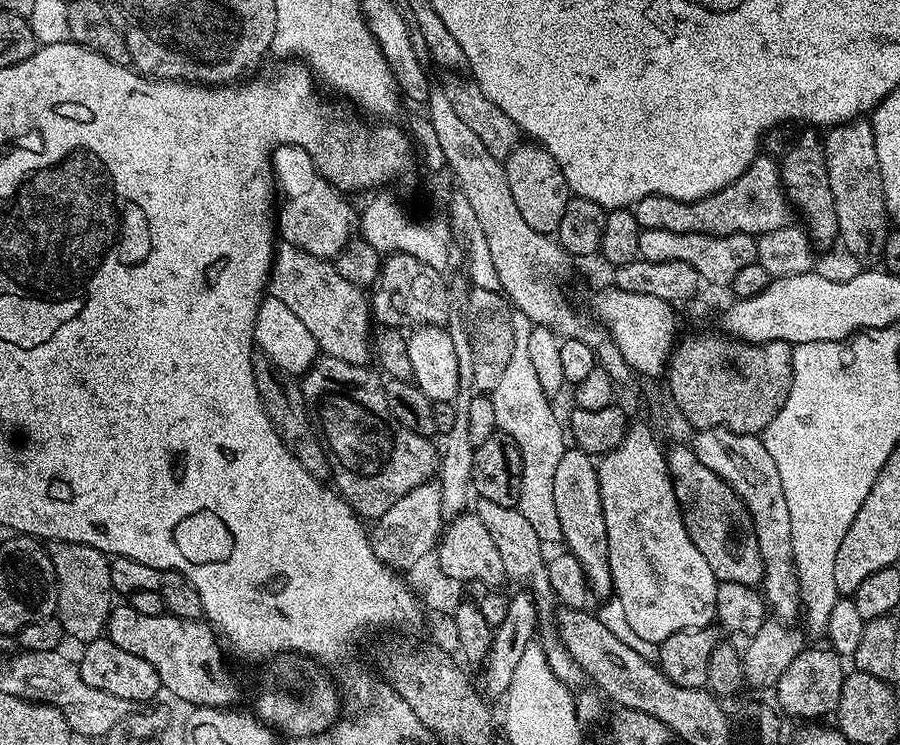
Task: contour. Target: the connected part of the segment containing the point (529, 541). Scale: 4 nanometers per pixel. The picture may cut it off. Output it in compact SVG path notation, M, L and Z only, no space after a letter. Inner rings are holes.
M477 499L475 504L476 515L482 518L482 526L486 526L486 530L490 530L490 538L494 538L494 546L498 549L498 555L502 557L505 577L509 581L517 580L520 586L532 593L537 613L544 614L548 611L551 613L554 597L548 577L546 555L544 556L543 552L545 549L542 547L538 534L534 534L534 526L530 526L530 522L526 522L526 518L522 518L517 507L498 506L498 502L481 499Z

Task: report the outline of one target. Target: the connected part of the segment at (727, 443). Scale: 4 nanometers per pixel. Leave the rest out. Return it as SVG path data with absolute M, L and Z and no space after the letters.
M701 428L690 440L696 457L720 480L724 480L736 491L748 514L752 535L756 537L756 548L764 563L762 595L771 615L781 622L797 619L802 605L800 583L796 580L796 563L792 561L792 535L790 534L790 512L786 510L786 498L782 494L782 478L778 478L778 466L766 450L759 435L747 432L731 432L729 428Z

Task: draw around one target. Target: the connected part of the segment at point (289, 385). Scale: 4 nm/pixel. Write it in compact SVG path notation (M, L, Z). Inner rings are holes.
M259 350L252 353L252 373L254 386L258 386L258 398L274 430L280 435L282 442L290 450L290 454L294 454L294 458L302 462L302 466L311 476L315 476L317 480L327 481L330 476L328 454L324 451L323 443L314 431L314 421L309 413L308 405L304 403L304 396L300 393L299 383L277 370Z

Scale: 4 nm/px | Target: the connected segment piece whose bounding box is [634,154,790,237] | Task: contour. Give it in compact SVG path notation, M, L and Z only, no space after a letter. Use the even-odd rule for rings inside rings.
M767 154L757 155L756 159L752 161L752 165L745 170L745 172L738 177L734 182L730 182L730 186L726 186L722 190L715 192L713 196L707 196L701 200L679 200L678 198L666 198L665 196L647 196L638 201L634 206L636 213L636 221L642 230L670 230L670 234L706 234L707 236L729 236L730 234L746 234L747 236L758 237L766 234L770 230L778 230L782 226L786 226L790 222L790 205L788 203L788 196L784 192L784 185L780 179L780 166L773 157Z

